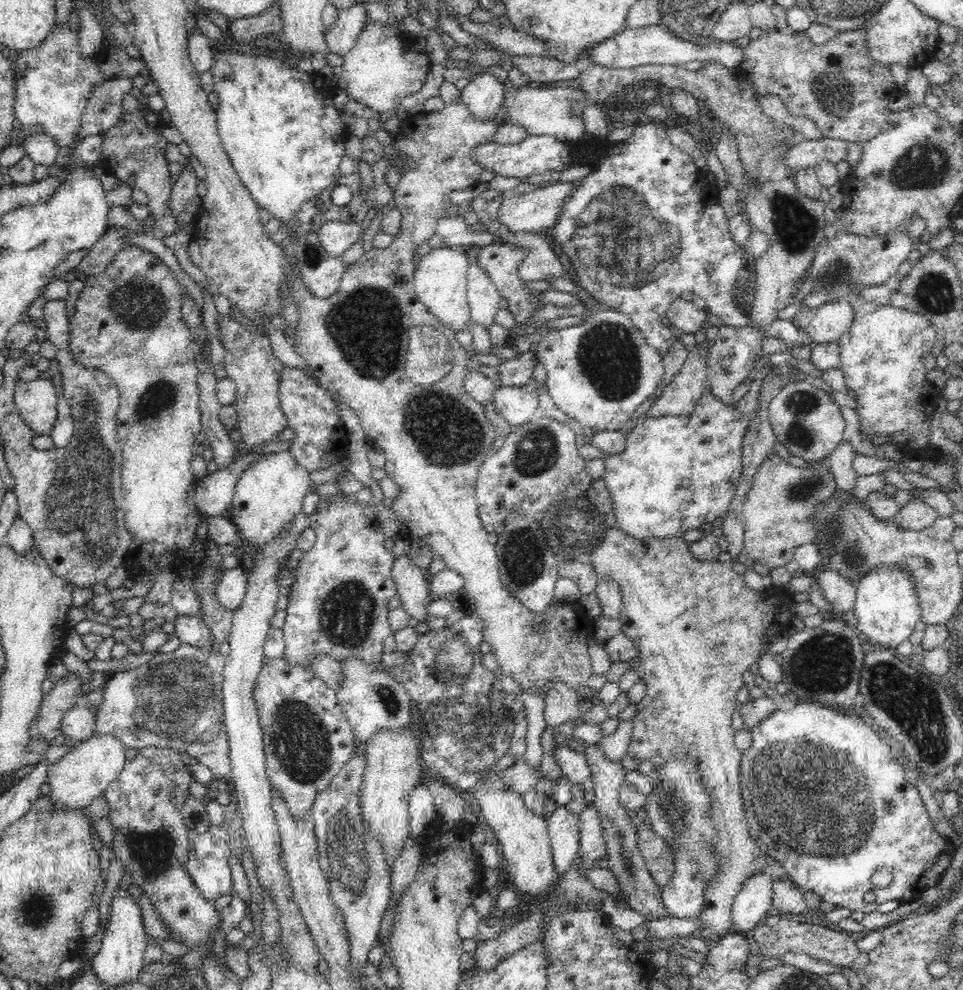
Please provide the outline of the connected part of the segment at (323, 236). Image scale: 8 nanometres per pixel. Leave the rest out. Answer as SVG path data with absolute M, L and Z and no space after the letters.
M328 221L320 226L316 234L327 254L341 258L359 240L362 232L362 222L359 221Z

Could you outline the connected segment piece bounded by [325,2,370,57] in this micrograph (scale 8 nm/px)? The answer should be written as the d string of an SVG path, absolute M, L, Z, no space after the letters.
M362 2L339 9L335 28L325 32L328 53L344 56L359 39L359 35L367 28L368 11Z

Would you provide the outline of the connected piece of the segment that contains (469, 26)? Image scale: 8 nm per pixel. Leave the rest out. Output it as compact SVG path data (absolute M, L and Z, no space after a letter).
M468 15L456 17L462 30L475 36L476 39L489 42L497 50L507 50L513 55L540 56L545 44L535 40L524 32L516 31L512 26L496 27L491 23L477 23L470 21Z

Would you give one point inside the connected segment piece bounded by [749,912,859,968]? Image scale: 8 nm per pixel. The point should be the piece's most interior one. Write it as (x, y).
(776, 934)

